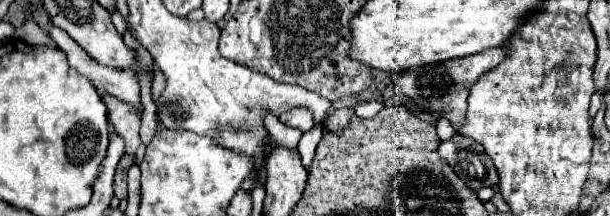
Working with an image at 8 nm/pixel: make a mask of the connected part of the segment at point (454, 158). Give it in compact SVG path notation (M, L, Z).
M455 134L451 140L441 142L439 156L457 172L469 188L479 190L483 186L493 186L497 180L487 180L487 166L483 160L487 158L481 144L473 142L471 138L465 138L461 134Z

